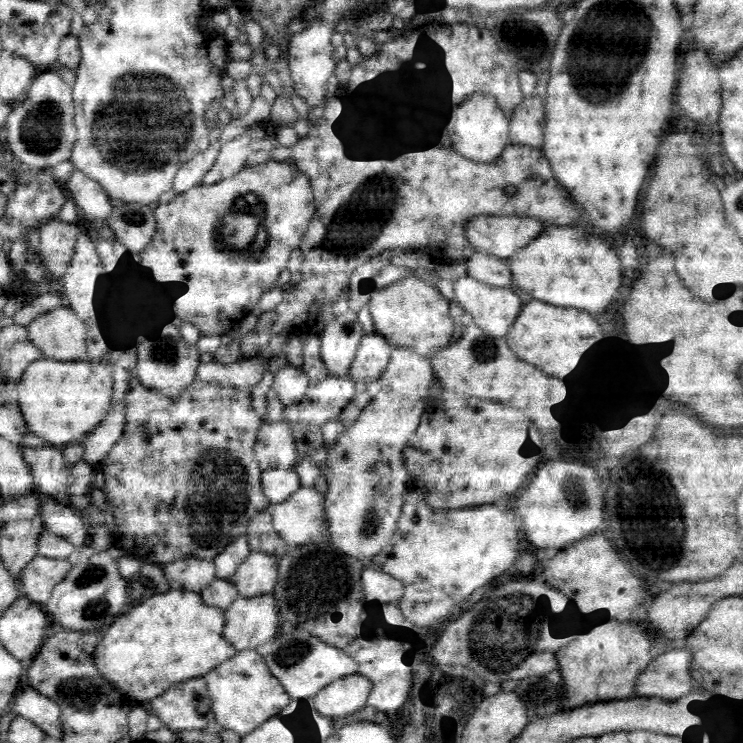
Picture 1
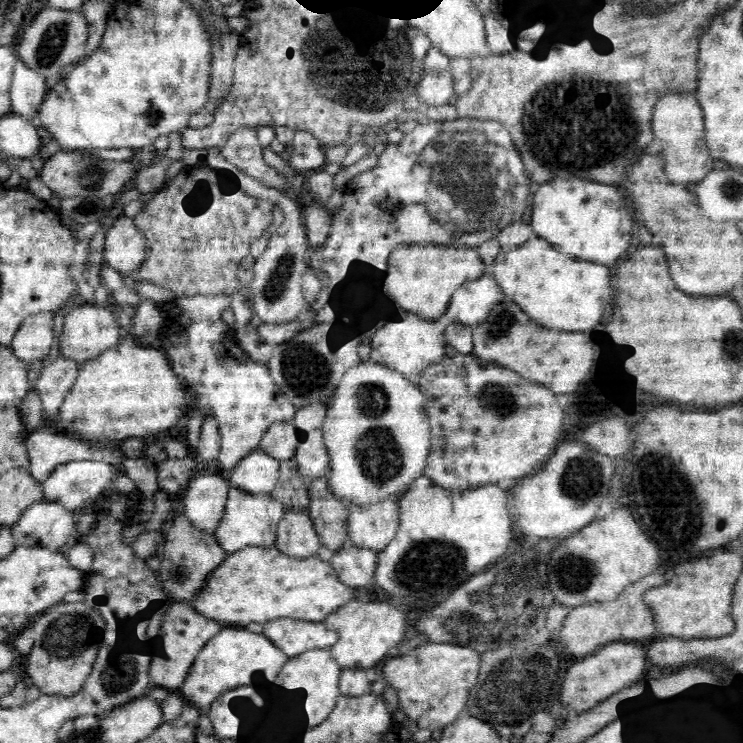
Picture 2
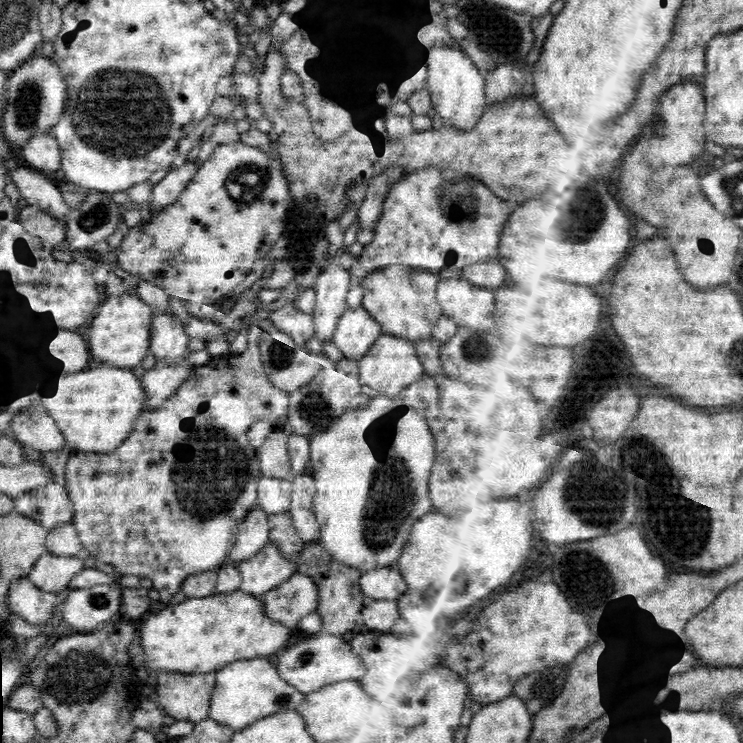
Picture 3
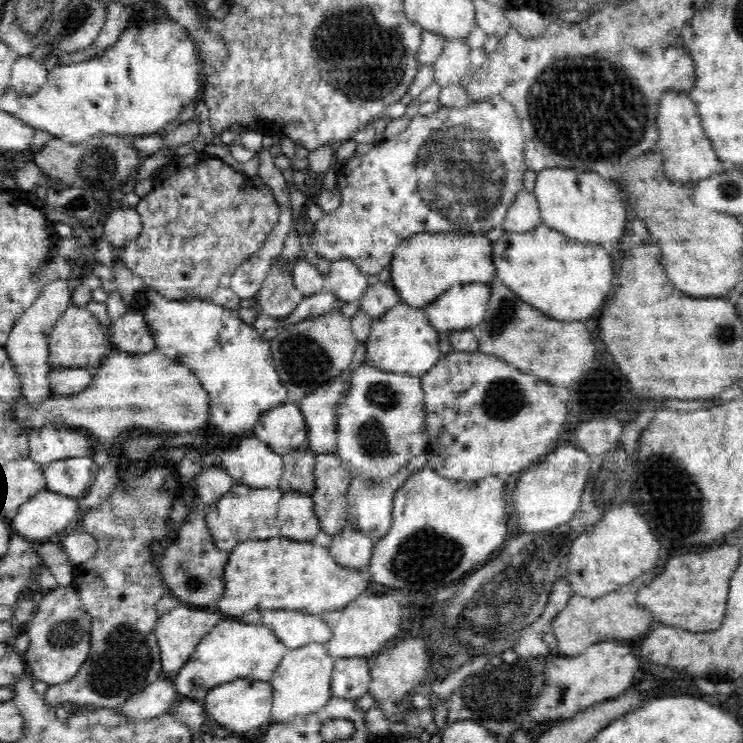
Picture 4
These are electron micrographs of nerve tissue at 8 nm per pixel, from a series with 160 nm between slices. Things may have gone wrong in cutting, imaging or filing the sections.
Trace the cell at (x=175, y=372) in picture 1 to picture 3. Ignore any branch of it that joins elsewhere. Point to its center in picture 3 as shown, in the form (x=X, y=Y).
(x=169, y=342)

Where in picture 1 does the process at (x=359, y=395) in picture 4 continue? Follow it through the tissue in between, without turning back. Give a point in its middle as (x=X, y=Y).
(x=363, y=504)

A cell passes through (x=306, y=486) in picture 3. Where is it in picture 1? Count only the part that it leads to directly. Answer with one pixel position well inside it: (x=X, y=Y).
(x=299, y=521)

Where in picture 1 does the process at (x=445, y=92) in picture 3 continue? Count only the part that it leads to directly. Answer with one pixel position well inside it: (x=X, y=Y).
(x=477, y=129)

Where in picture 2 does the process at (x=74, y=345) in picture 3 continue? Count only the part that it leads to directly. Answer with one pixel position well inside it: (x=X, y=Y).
(x=34, y=340)

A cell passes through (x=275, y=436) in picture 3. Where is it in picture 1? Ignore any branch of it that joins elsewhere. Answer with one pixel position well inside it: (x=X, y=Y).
(x=275, y=447)

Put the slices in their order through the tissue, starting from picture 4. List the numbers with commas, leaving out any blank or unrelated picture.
4, 2, 3, 1

